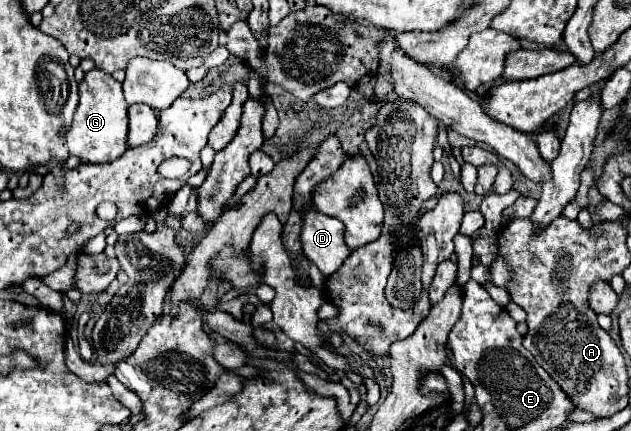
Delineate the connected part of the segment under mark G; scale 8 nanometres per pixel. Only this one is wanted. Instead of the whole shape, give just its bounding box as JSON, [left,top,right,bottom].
[65,69,127,163]

